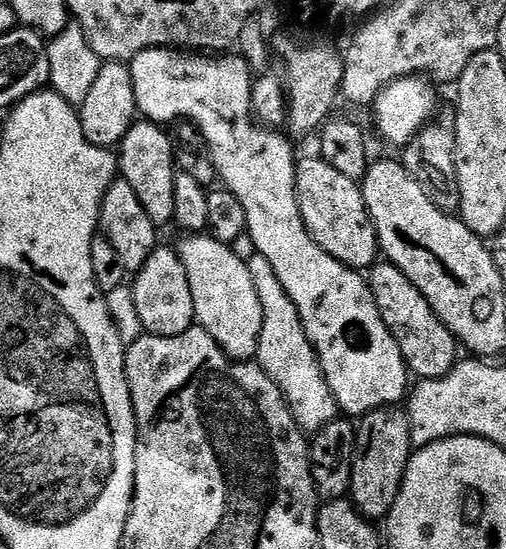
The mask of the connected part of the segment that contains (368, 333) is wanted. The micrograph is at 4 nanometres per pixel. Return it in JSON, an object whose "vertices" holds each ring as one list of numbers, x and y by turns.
{"vertices":[[150,48,133,57,129,66,138,111,145,119,163,126,170,126,173,120,189,122,202,135,218,172,218,180,240,198,240,206,244,206,244,214,248,214,246,230,255,242,257,255,272,262,280,286,288,290,288,298,292,298,300,314,339,409,343,413,351,412,346,413,351,417,361,418,378,408,401,405,408,396,408,369,400,354,400,346,396,346,388,326,384,326,384,318,380,318,367,277,361,271,344,267,311,238,298,205,294,148,281,136,281,131,271,130,256,119,250,68,240,55,226,55,230,54,187,54,182,50]]}

